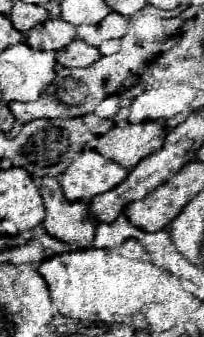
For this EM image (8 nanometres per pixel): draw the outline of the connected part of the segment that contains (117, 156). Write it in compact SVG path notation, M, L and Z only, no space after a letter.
M115 122L109 132L95 138L95 150L119 166L131 168L163 144L163 134L161 122Z

